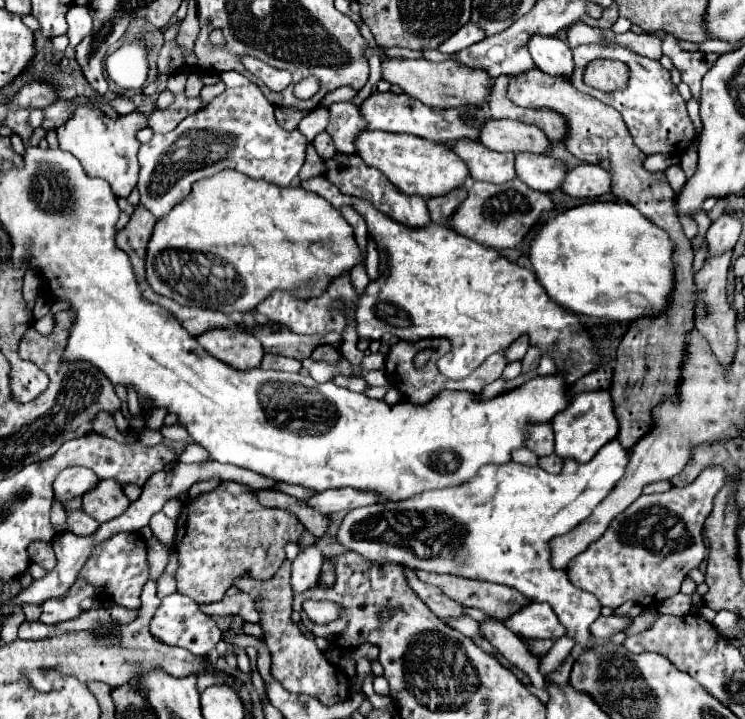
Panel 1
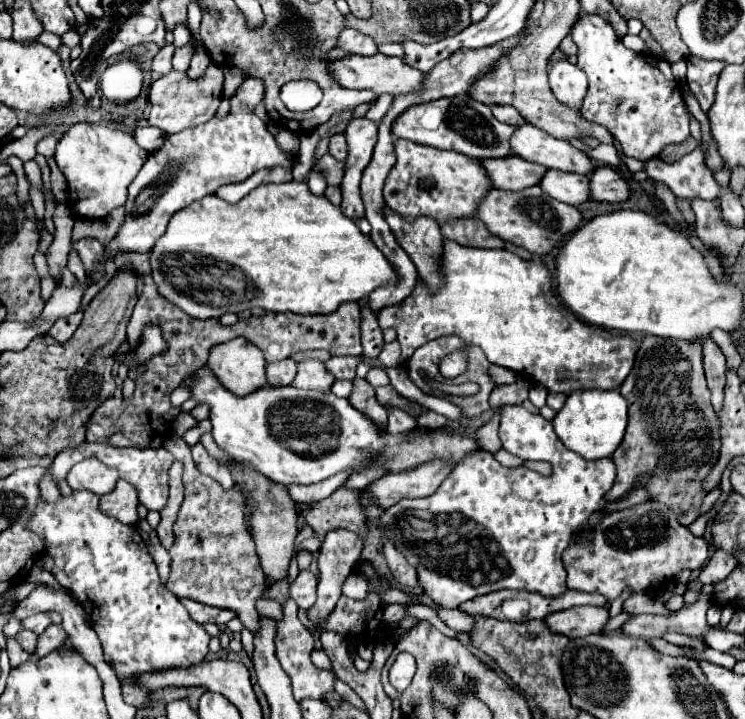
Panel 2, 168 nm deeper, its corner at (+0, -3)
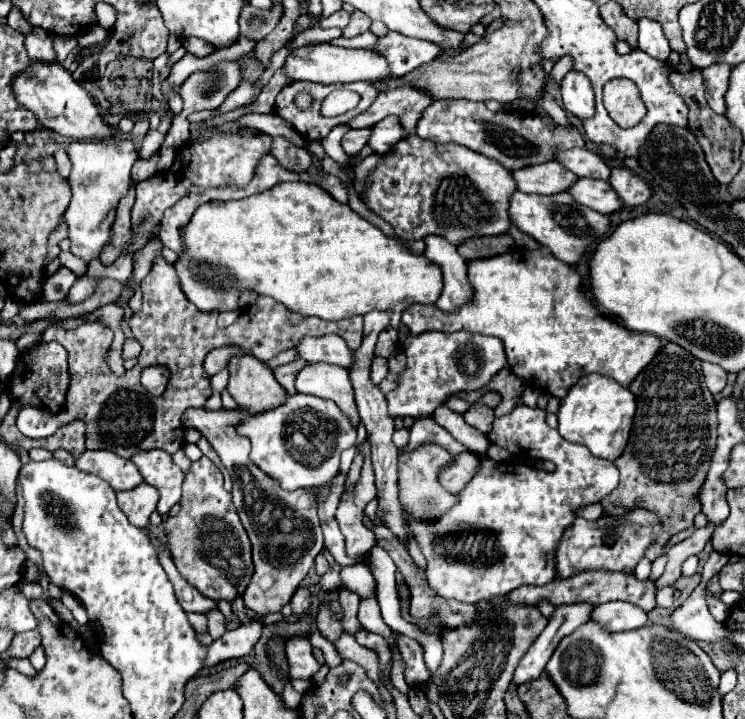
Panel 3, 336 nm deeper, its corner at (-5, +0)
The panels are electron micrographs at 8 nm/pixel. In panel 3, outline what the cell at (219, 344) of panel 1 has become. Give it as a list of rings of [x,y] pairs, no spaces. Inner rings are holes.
[[[252,355],[232,357],[228,371],[230,381],[226,389],[234,397],[238,407],[248,415],[270,411],[272,407],[284,403],[284,399],[288,397],[288,393],[274,379],[272,371]]]

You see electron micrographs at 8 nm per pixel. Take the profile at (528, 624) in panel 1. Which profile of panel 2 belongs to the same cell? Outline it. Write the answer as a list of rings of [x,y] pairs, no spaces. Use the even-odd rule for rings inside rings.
[[[575,606],[567,610],[559,610],[555,614],[547,614],[549,630],[555,634],[563,634],[567,638],[581,638],[587,634],[597,634],[609,618],[607,608],[597,606]]]

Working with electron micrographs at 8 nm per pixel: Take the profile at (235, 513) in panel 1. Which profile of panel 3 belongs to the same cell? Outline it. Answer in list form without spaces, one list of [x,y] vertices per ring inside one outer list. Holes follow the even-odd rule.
[[[208,457],[198,459],[186,471],[180,511],[168,517],[162,523],[162,529],[168,537],[170,553],[180,575],[190,585],[194,585],[204,597],[210,597],[214,601],[234,601],[238,593],[244,593],[254,571],[250,557],[250,541],[240,523],[240,517],[236,515],[230,493],[222,487],[222,473]]]

